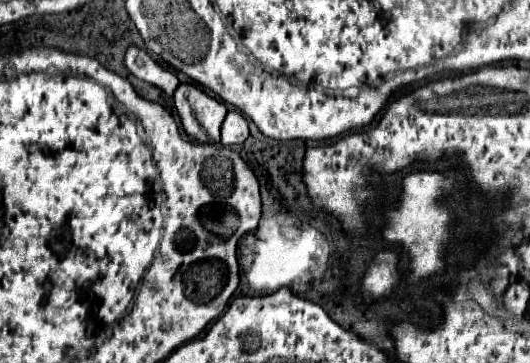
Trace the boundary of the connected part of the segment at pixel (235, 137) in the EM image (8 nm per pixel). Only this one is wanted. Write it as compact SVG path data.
M229 111L227 119L223 121L223 131L221 131L221 143L225 147L229 145L237 145L237 143L245 143L245 139L249 137L249 127L245 117L239 111Z

